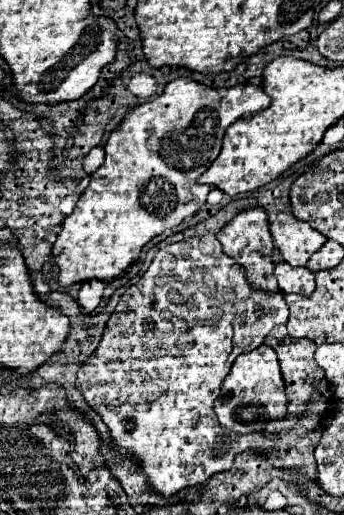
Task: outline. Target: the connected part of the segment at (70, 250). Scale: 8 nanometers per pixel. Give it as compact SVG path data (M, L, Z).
M177 78L169 82L161 96L135 106L117 130L111 132L105 144L105 162L93 172L87 190L75 204L71 216L63 220L63 228L53 244L53 254L59 266L59 284L65 288L73 282L91 278L113 280L131 262L139 258L139 250L161 232L181 224L205 206L211 186L199 184L197 178L219 156L221 138L235 120L243 114L257 114L271 104L271 98L255 84L237 84L233 88L209 88L193 78Z

